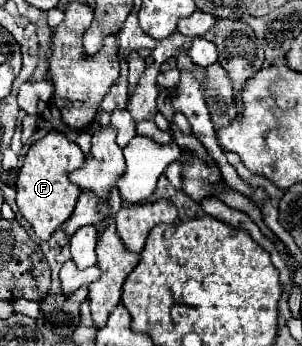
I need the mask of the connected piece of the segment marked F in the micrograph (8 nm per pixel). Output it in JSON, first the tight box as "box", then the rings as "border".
{"box":[16,130,84,240],"border":[[[50,130],[42,140],[30,146],[16,182],[16,190],[18,190],[16,204],[40,240],[48,240],[50,234],[70,218],[80,188],[68,180],[68,174],[80,168],[82,162],[84,162],[84,154],[78,148],[78,144],[70,142],[58,130]]]}

